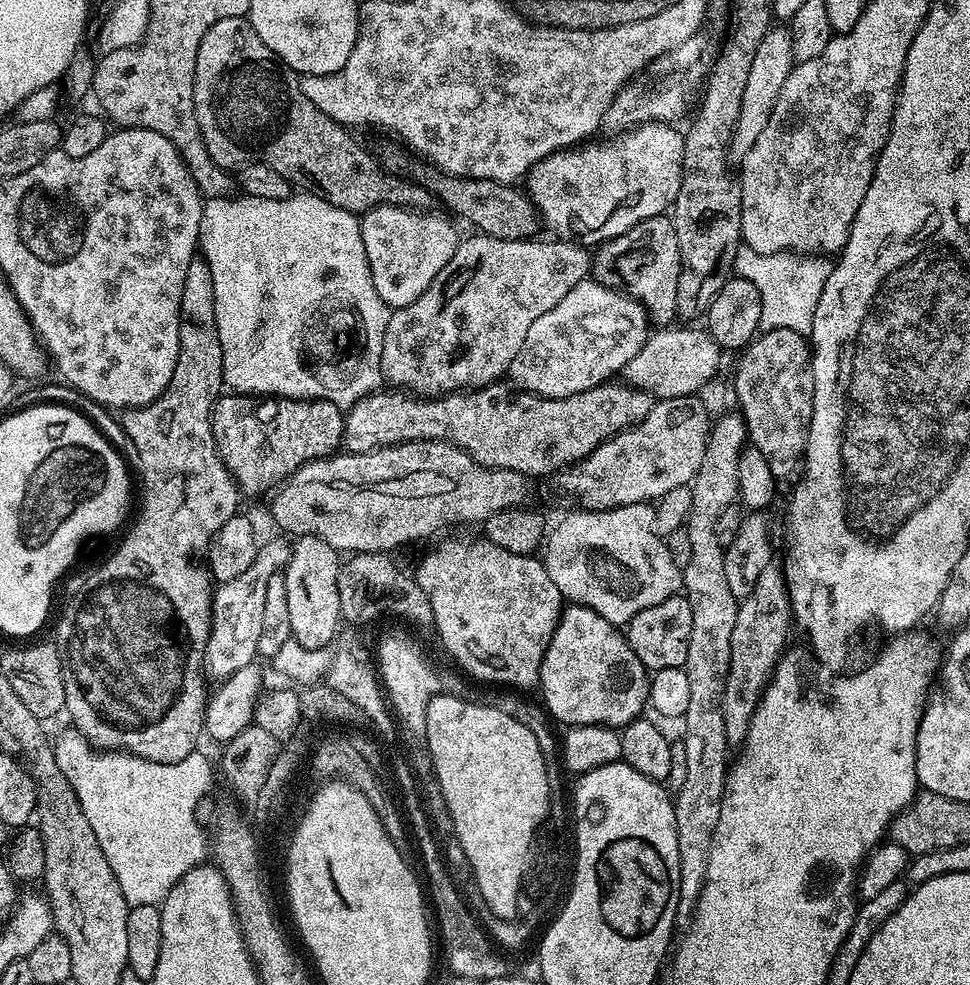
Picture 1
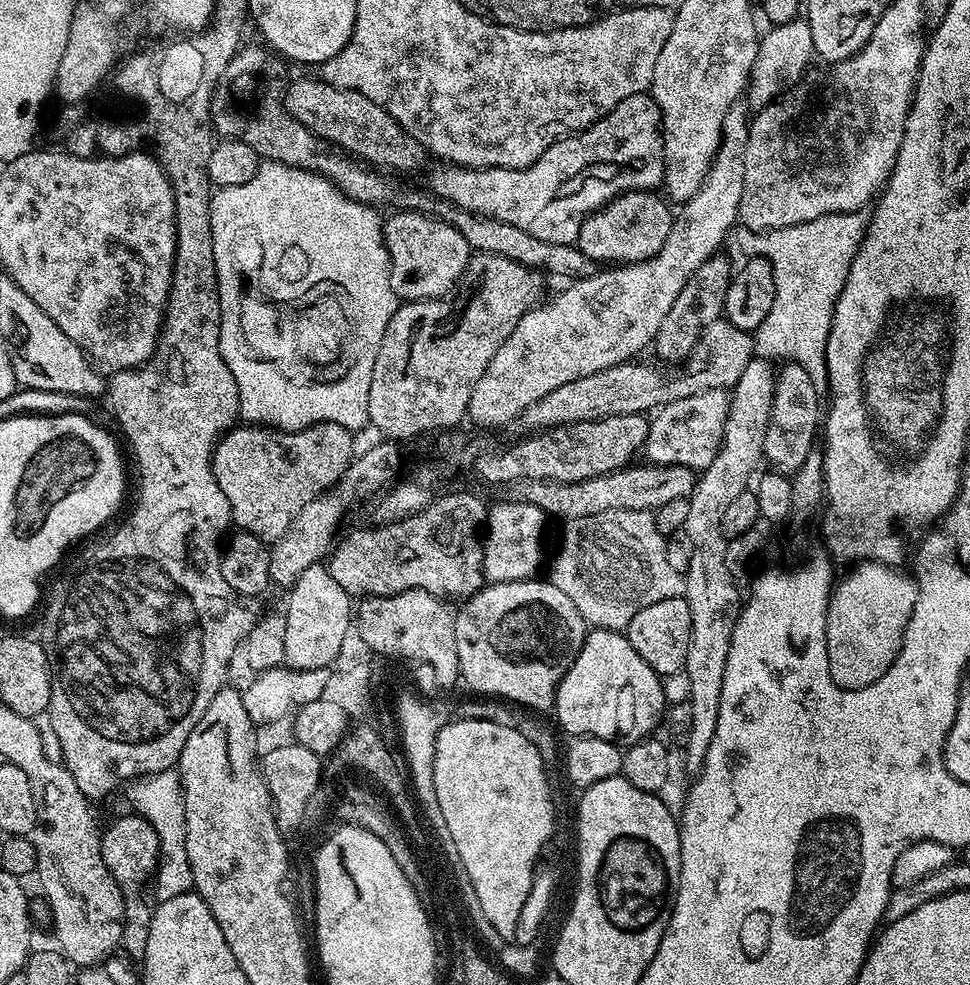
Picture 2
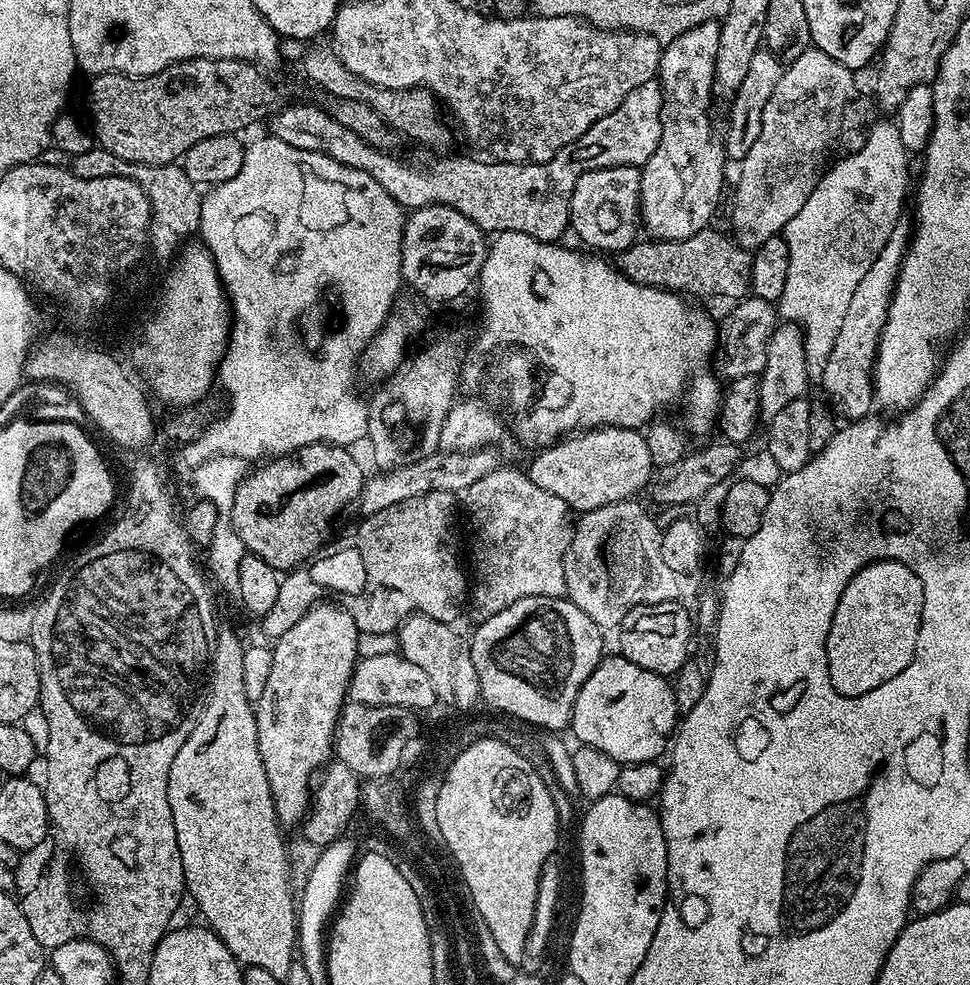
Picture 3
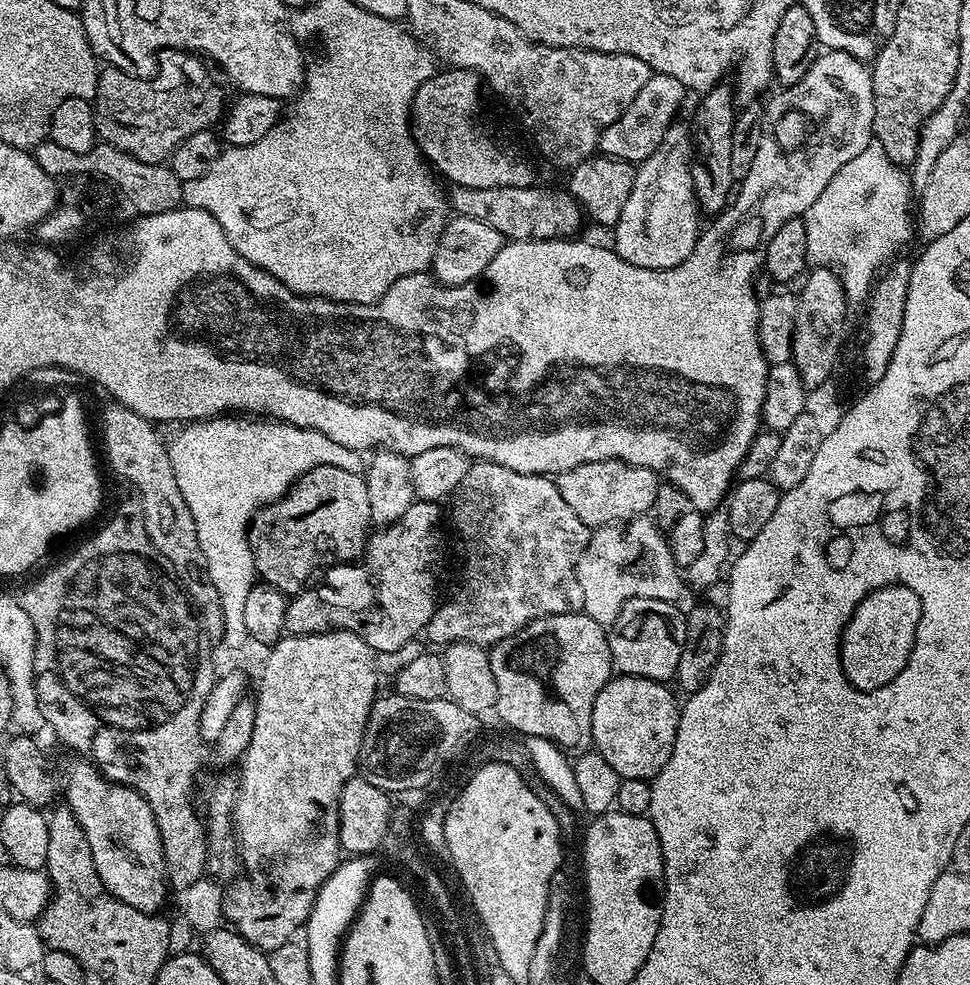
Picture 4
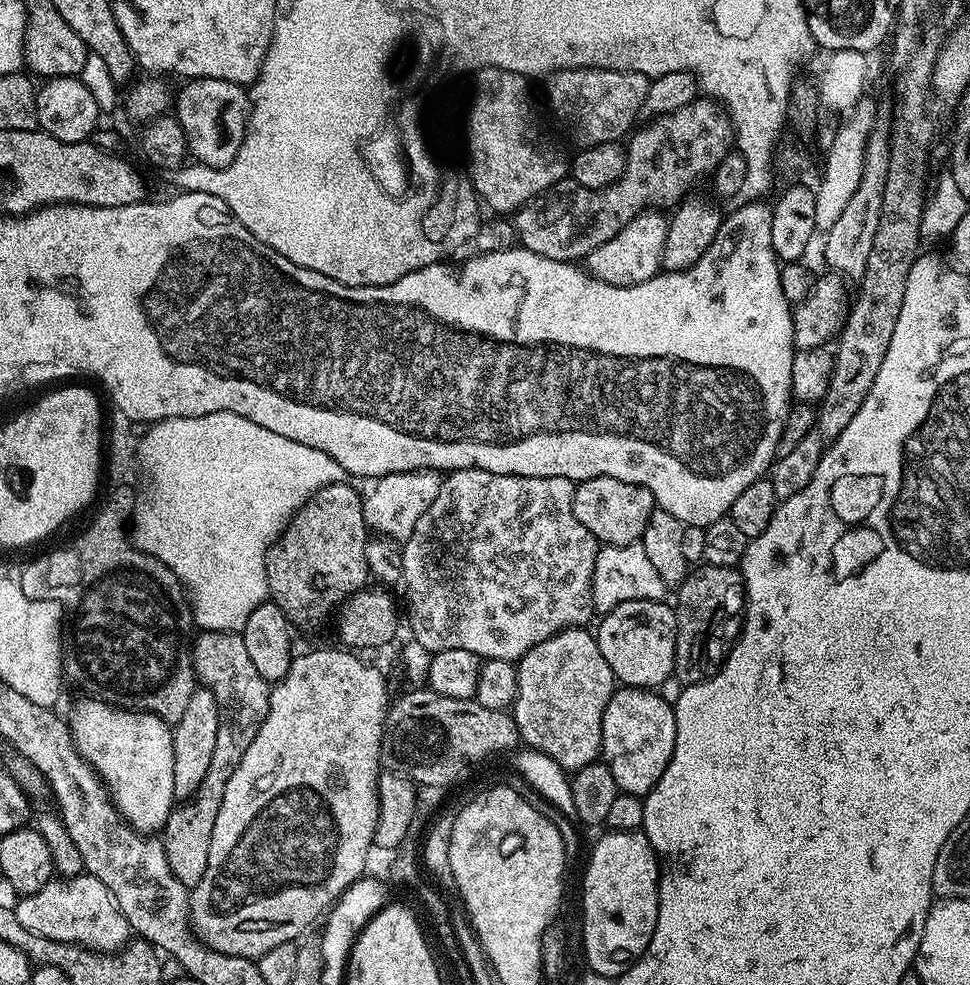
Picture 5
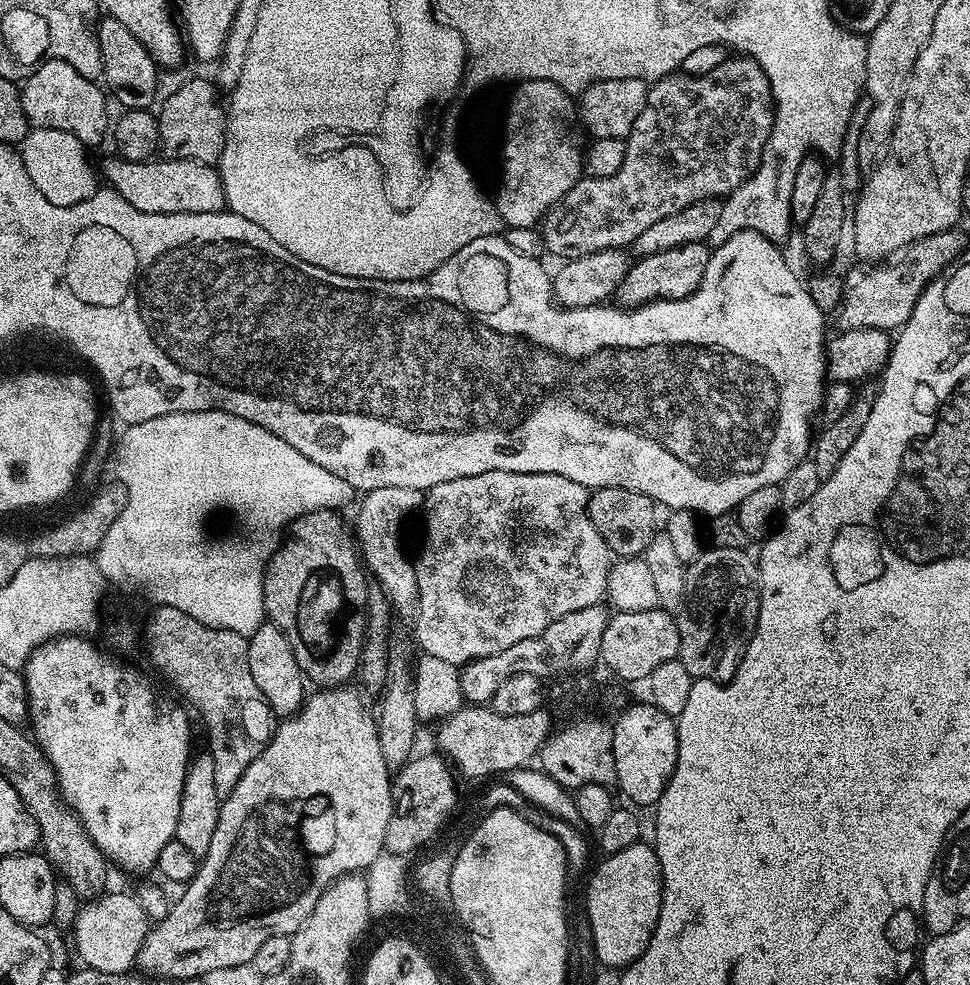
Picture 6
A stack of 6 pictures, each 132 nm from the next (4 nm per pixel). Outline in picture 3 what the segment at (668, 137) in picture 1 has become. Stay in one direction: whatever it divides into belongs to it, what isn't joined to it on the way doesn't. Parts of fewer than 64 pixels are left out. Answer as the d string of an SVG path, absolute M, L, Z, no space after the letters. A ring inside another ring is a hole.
M659 79L650 82L642 82L638 90L630 90L626 98L606 118L594 122L582 138L570 142L554 158L547 160L545 164L506 164L503 162L491 162L483 164L480 160L471 160L468 156L444 156L448 154L433 154L428 150L420 150L417 156L412 156L409 160L403 160L400 154L383 152L374 146L366 143L354 130L346 130L342 122L334 122L321 110L319 103L312 104L291 104L285 103L280 111L271 117L271 135L276 136L282 142L290 146L298 146L300 150L310 150L311 152L321 152L324 156L331 157L332 160L342 162L346 166L368 172L372 178L392 198L399 202L401 208L405 210L415 210L424 208L428 204L445 204L451 208L457 208L470 222L474 222L486 234L499 234L501 232L521 232L530 234L530 238L538 238L545 242L556 242L561 238L560 235L569 231L568 211L570 210L570 198L578 178L590 170L599 168L613 168L623 164L642 166L658 150L658 138L662 138L662 102L664 101L664 91L660 89Z

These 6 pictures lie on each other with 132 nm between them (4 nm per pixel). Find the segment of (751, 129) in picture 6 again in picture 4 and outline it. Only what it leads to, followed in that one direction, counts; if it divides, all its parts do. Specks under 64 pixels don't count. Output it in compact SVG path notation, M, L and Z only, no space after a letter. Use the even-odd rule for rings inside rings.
M502 186L501 188L457 188L447 193L446 199L456 216L478 218L494 226L509 241L555 240L572 238L586 221L586 213L579 200L563 187L536 188L529 186Z

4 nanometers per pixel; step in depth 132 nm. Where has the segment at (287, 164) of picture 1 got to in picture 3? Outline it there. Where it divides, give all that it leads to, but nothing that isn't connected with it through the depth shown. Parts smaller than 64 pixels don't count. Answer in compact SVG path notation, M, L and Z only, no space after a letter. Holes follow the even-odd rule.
M715 227L703 228L685 240L641 239L629 248L615 253L614 264L627 280L645 284L651 288L666 288L677 294L694 292L698 296L729 296L729 301L746 300L752 295L752 252L737 244L731 235L715 232Z

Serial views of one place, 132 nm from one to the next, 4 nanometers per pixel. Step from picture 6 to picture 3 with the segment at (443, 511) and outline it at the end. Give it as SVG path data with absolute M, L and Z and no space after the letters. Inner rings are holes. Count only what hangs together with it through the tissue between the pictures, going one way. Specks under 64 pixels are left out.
M501 466L494 469L490 474L486 474L486 478L478 478L478 482L474 482L474 486L470 486L467 492L462 496L462 508L468 511L468 520L466 516L466 528L472 531L472 560L470 556L470 576L474 583L470 588L470 608L477 612L477 617L493 616L498 614L498 610L506 610L506 606L510 606L514 602L518 602L522 598L530 598L531 596L541 596L542 598L558 598L566 593L566 574L564 573L564 559L566 558L566 550L572 541L572 529L574 527L574 516L570 511L566 502L562 502L562 498L558 498L555 494L550 494L550 490L542 490L542 486L538 486L528 476L527 471L516 468L507 468Z

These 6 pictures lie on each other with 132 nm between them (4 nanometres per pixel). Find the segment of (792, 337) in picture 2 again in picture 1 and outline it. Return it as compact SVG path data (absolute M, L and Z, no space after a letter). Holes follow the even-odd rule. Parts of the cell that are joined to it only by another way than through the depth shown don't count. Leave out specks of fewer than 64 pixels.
M741 242L732 259L732 272L746 278L746 282L754 282L754 286L758 286L758 298L762 298L760 326L763 331L794 330L808 334L812 331L814 310L818 306L818 298L822 298L822 286L826 286L826 278L832 272L832 265L831 259L820 254L758 254L758 250L750 250L748 244Z

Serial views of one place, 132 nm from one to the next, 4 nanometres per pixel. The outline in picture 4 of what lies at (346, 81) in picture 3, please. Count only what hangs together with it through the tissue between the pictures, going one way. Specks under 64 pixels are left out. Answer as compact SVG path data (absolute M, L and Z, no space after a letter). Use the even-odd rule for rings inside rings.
M451 66L422 82L413 96L411 108L411 132L415 147L441 177L444 175L449 180L449 185L457 188L527 188L535 181L532 179L536 172L531 162L514 145L507 144L484 121L480 84L482 88L482 78L477 72Z

